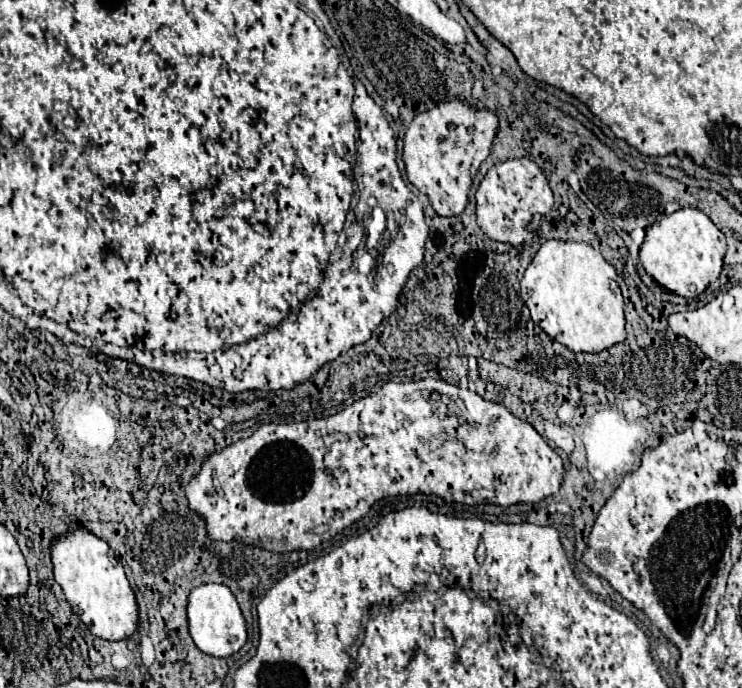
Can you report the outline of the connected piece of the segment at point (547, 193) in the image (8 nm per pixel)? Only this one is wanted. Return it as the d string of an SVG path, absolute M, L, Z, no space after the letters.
M528 157L506 159L494 165L476 191L476 215L480 229L494 241L522 245L528 243L540 227L544 215L552 209L554 195L546 173Z

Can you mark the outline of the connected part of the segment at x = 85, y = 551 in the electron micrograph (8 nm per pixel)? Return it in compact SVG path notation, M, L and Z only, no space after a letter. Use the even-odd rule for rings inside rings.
M70 529L52 539L52 565L56 583L62 587L66 601L80 607L80 619L102 639L120 641L134 635L138 627L138 605L124 575L122 563L104 539L98 539L88 529Z

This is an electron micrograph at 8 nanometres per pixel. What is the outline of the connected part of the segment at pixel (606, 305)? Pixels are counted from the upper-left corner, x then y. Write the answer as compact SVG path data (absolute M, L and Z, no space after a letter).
M548 239L528 265L519 295L530 309L532 321L554 341L574 353L600 353L626 339L624 299L616 279L616 269L592 245Z

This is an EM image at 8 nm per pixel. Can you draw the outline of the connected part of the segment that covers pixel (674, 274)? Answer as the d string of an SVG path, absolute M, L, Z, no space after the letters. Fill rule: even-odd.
M682 207L672 215L660 215L656 223L648 227L646 239L640 247L640 261L646 273L654 277L660 287L692 299L718 279L726 249L724 233L706 213L696 207Z

